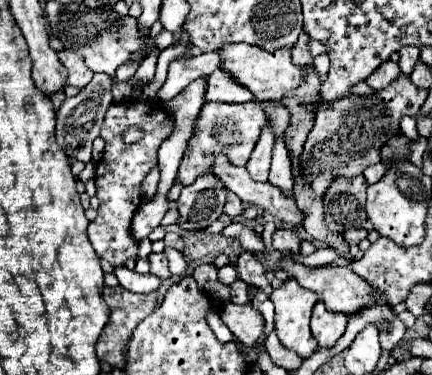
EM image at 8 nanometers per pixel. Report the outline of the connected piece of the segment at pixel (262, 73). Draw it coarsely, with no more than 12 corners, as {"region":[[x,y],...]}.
{"region":[[224,45],[222,69],[258,101],[280,101],[306,79],[290,47]]}

